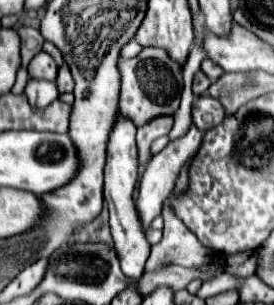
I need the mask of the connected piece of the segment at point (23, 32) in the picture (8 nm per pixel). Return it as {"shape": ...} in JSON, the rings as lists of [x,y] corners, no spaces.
{"shape":[[[21,27],[19,29],[19,37],[21,37],[21,57],[23,57],[23,65],[27,67],[29,61],[43,49],[45,39],[33,27]]]}

